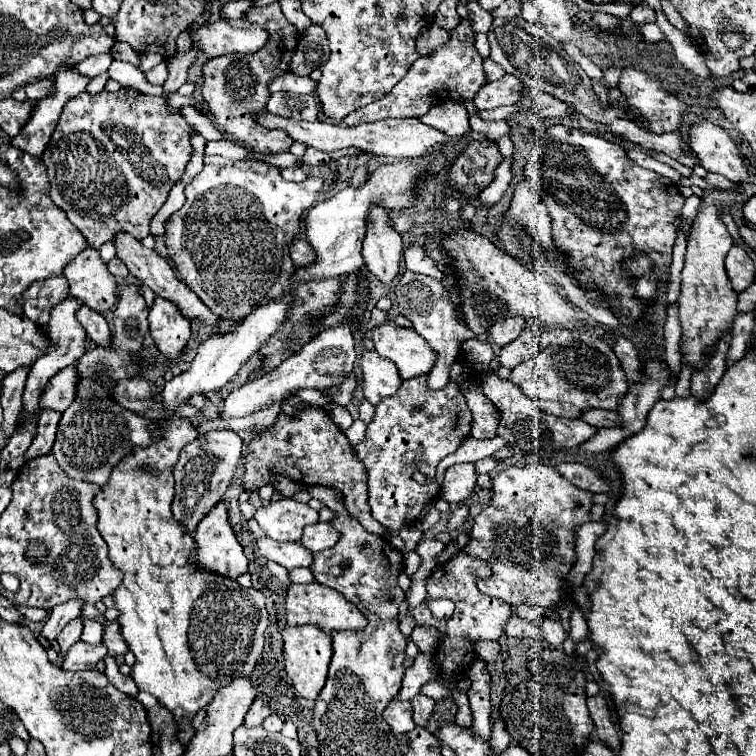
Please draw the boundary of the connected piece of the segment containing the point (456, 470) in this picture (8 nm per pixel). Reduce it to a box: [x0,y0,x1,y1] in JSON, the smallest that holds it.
[440,463,476,503]

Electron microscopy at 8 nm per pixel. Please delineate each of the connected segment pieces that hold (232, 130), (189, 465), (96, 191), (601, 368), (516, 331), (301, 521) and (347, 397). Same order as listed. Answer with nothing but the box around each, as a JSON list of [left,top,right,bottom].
[[202,3,298,155],[172,431,242,533],[42,87,194,249],[510,327,630,419],[488,317,528,347],[254,499,318,541],[322,375,356,407]]

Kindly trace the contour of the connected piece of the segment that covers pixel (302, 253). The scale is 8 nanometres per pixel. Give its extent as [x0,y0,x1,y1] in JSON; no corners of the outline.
[290,237,316,267]

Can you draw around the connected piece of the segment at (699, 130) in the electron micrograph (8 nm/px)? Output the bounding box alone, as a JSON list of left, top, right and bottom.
[688,119,748,185]

